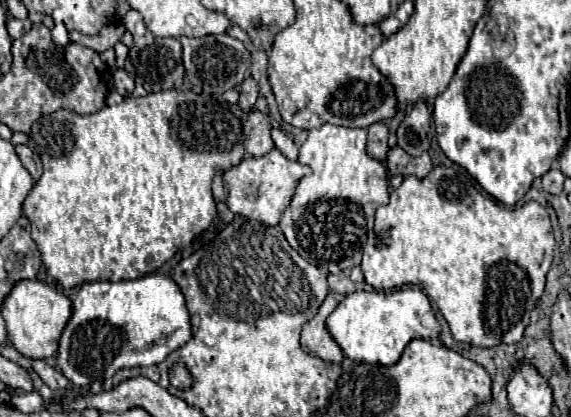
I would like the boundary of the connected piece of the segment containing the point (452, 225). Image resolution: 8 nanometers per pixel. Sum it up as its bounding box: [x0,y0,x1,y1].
[363,166,555,348]

